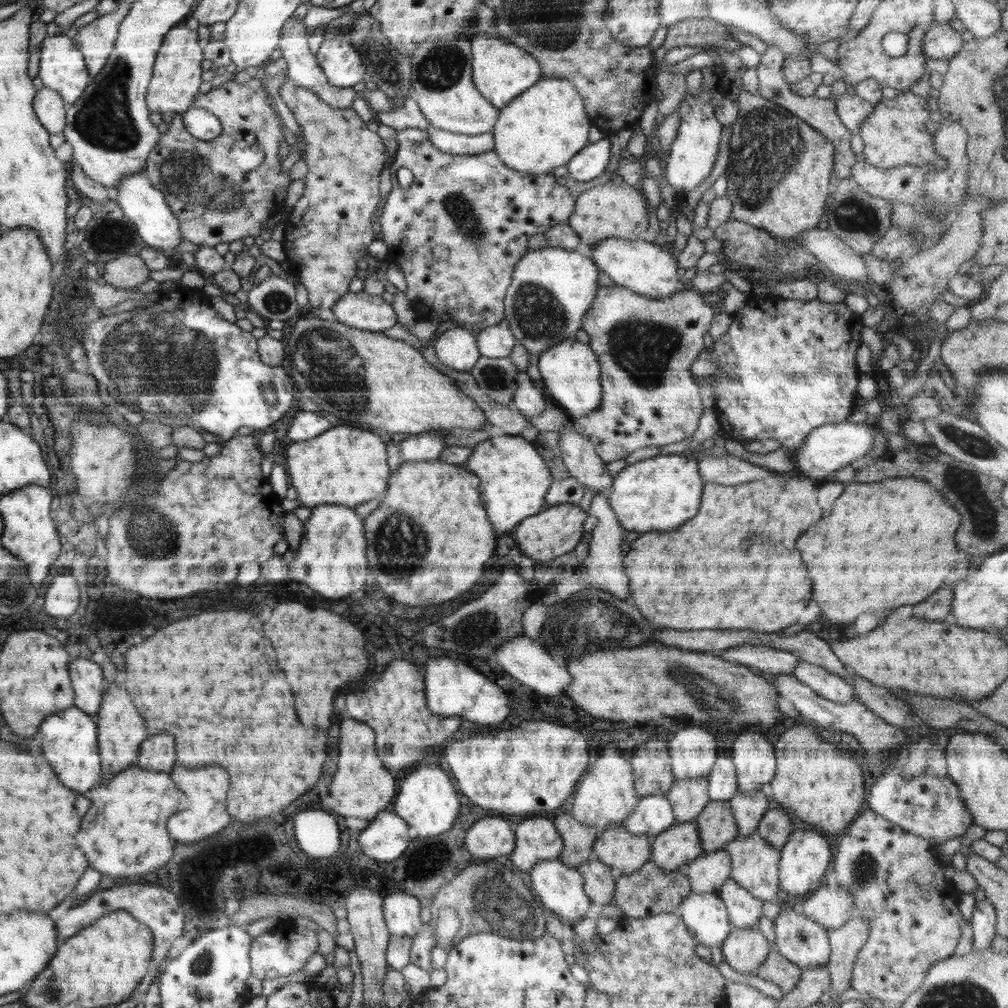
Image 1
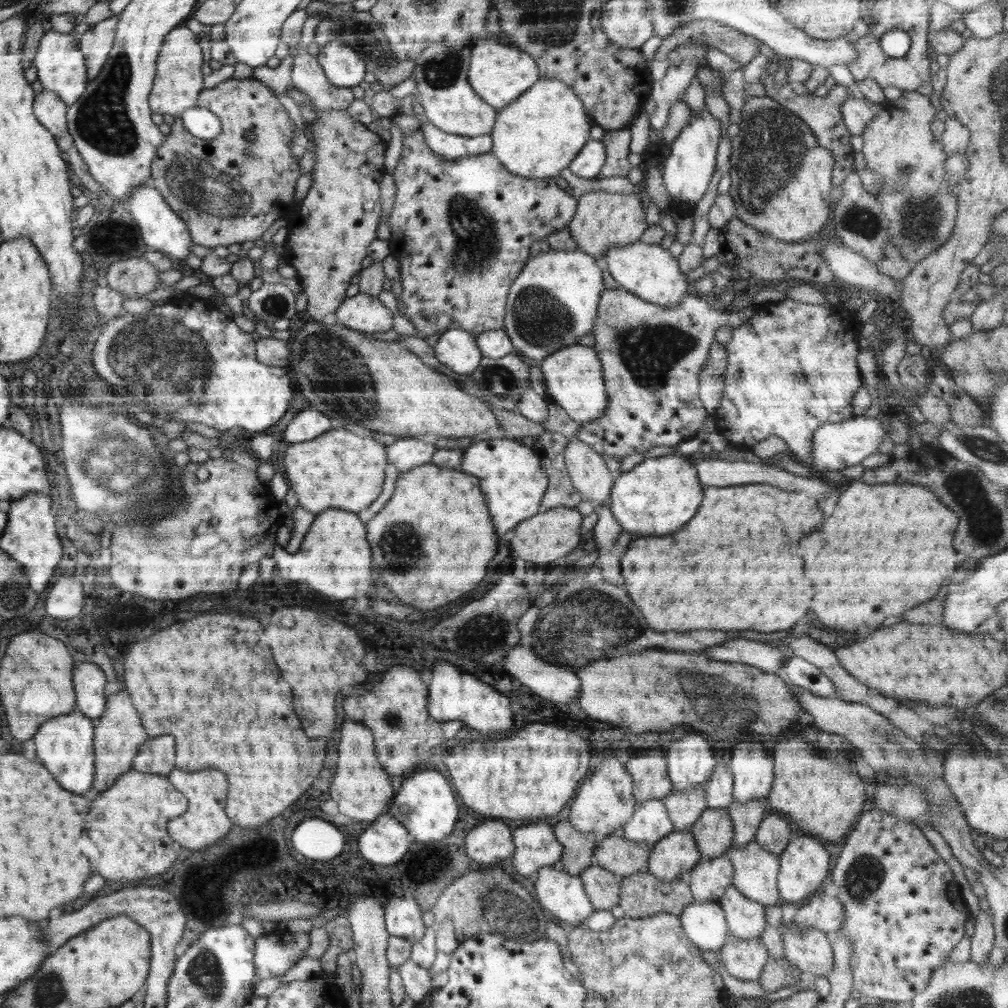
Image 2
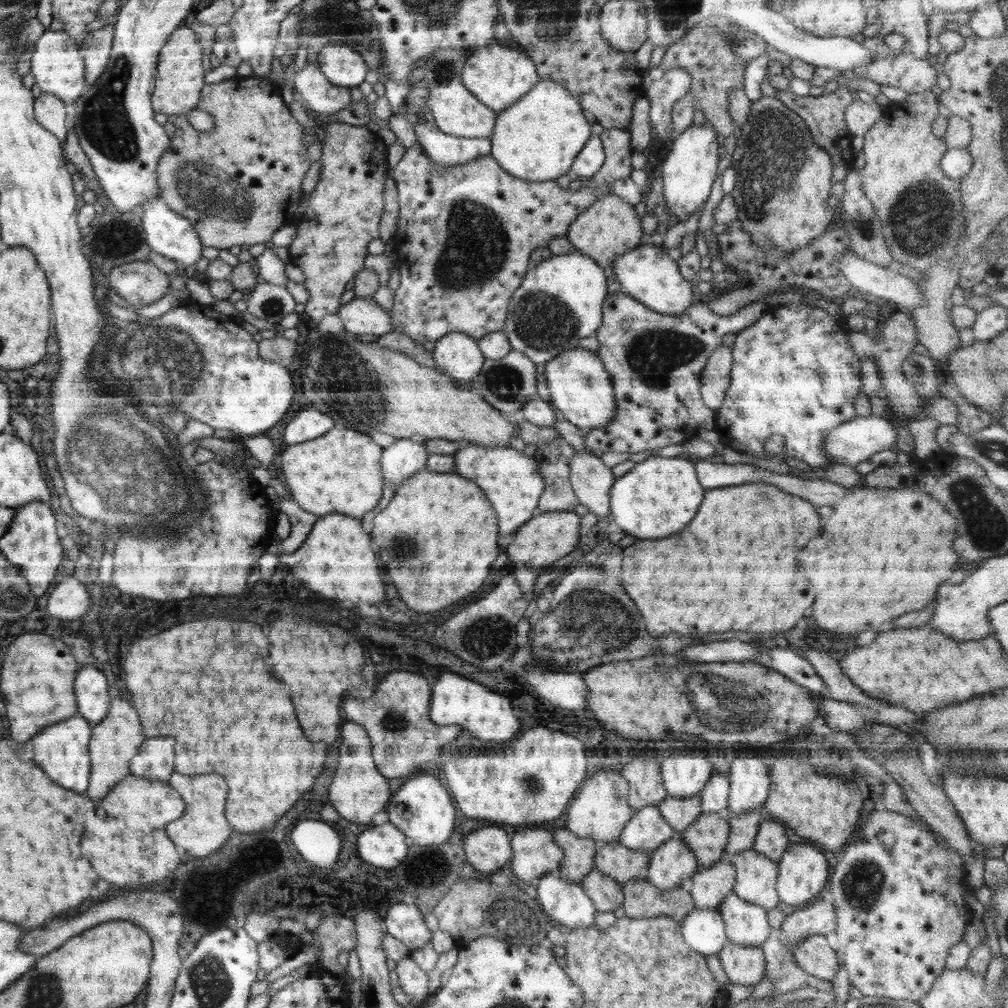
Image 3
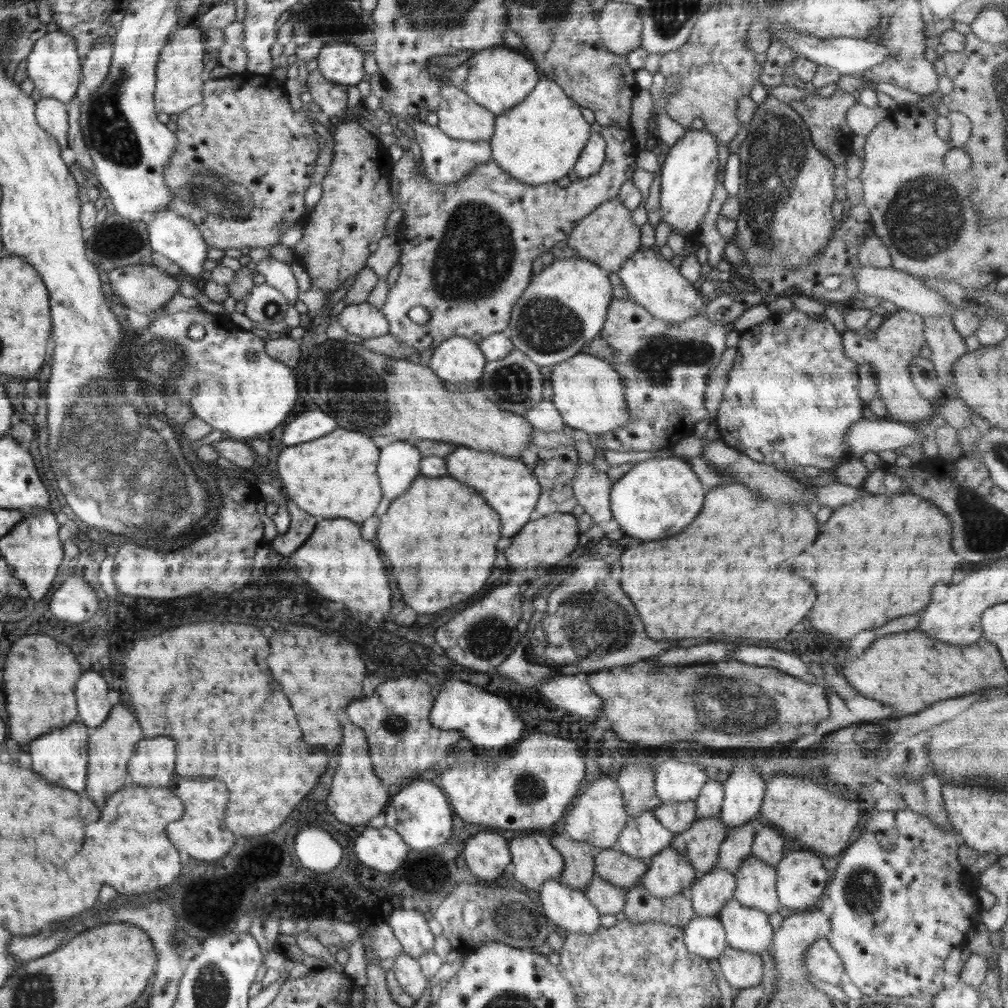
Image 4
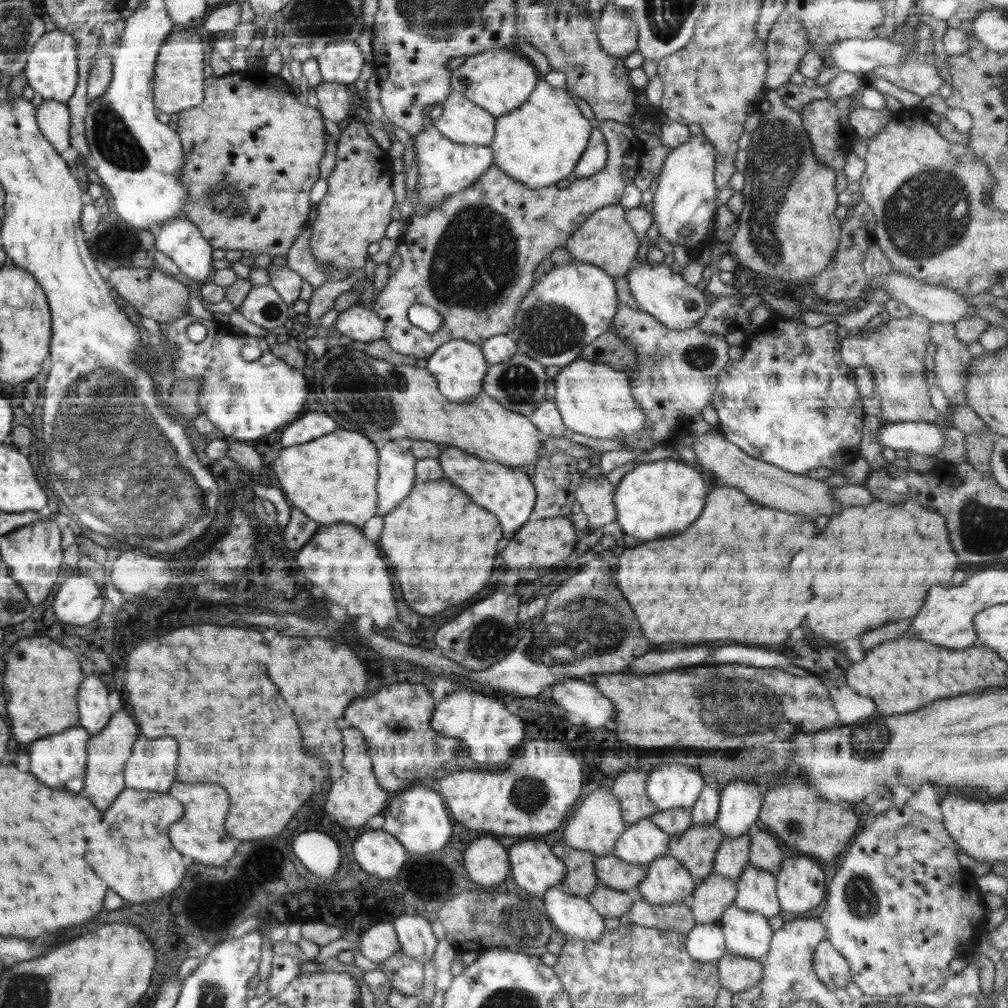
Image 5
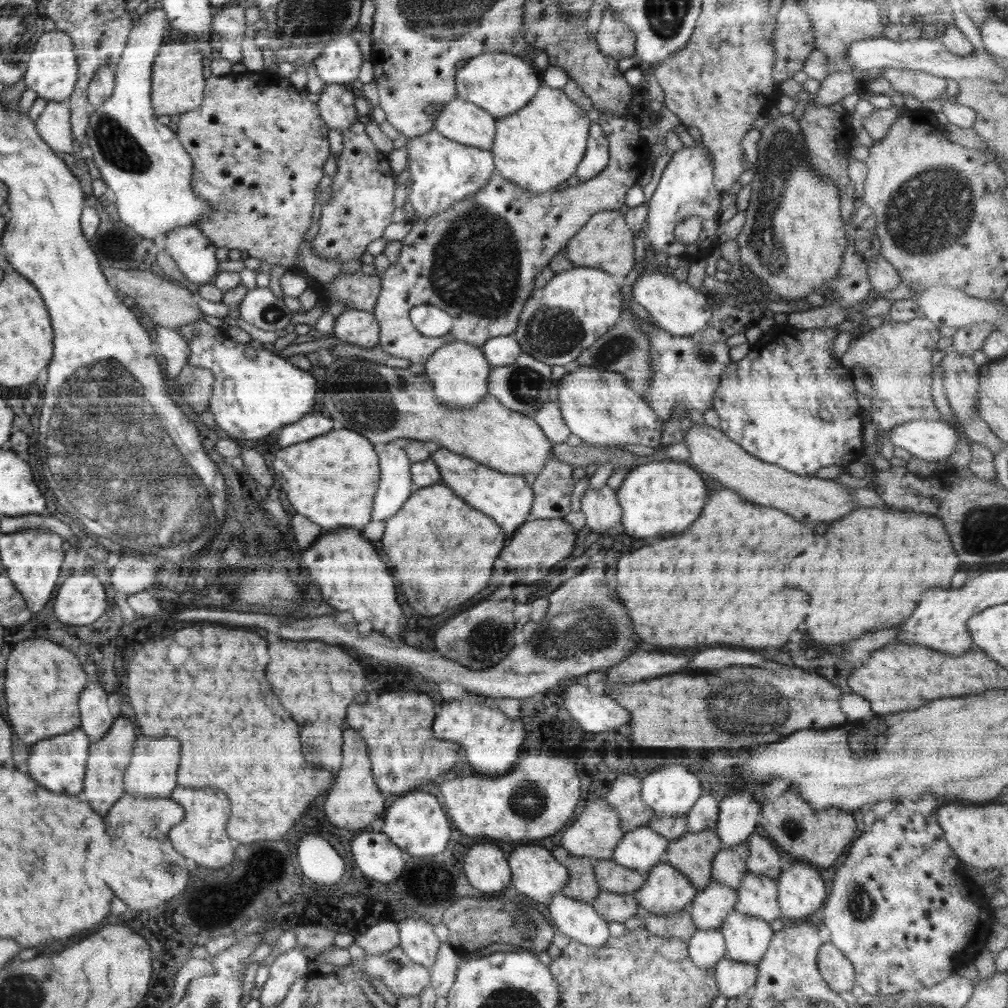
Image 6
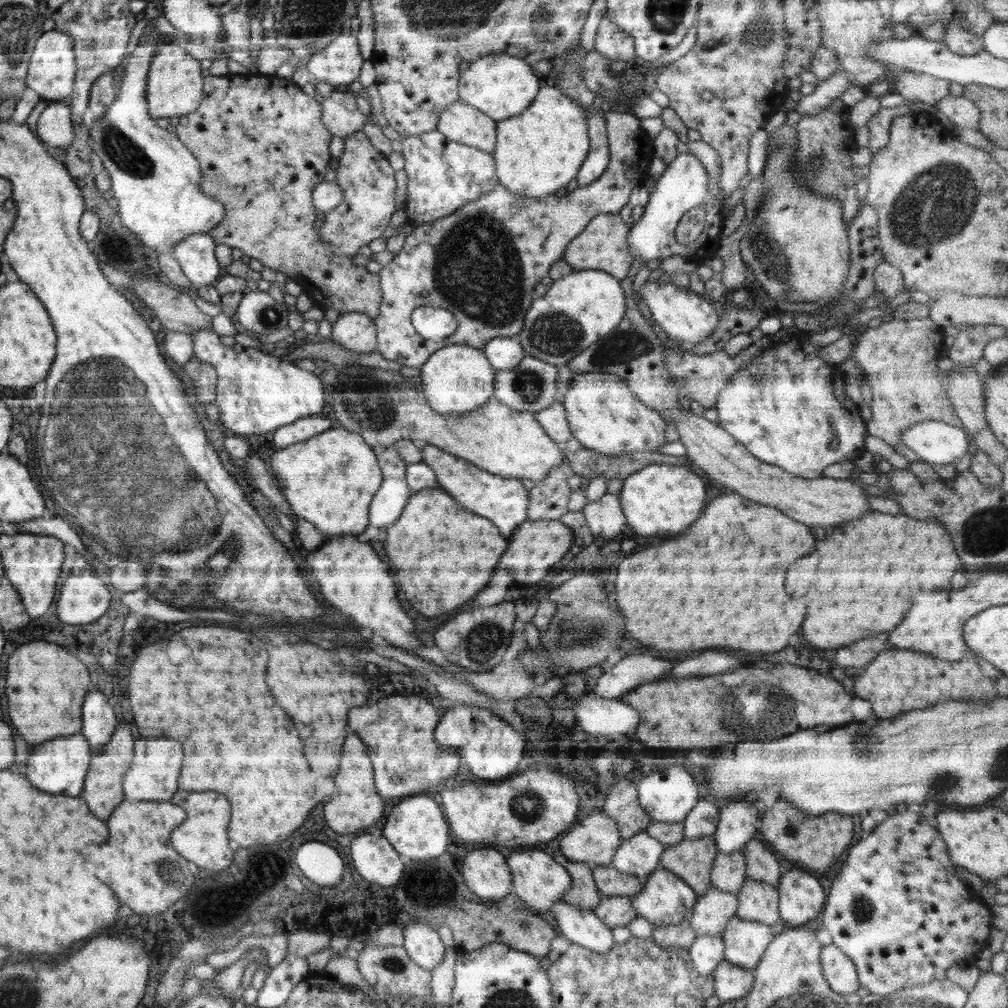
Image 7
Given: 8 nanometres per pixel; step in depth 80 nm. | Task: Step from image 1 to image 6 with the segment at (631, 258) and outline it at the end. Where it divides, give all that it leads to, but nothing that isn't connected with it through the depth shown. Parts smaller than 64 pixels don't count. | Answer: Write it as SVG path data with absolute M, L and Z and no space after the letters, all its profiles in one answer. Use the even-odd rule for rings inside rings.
M664 268L639 275L632 285L631 296L644 306L658 327L676 336L697 336L712 316L712 306L706 296L687 281L674 278L671 271Z

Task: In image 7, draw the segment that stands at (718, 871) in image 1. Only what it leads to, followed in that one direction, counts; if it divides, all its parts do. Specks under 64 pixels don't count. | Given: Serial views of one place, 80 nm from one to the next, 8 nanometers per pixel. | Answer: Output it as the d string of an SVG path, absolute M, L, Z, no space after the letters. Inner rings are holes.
M710 888L697 902L688 917L690 928L697 936L723 935L728 920L736 916L738 900L736 895Z

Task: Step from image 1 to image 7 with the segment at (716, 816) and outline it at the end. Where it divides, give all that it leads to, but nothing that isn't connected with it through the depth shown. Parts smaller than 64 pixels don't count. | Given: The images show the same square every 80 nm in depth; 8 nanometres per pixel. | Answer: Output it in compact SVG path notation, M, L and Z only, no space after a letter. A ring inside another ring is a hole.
M713 836L683 839L665 848L659 868L672 872L676 878L688 884L698 897L704 896L711 888L711 868L718 854Z

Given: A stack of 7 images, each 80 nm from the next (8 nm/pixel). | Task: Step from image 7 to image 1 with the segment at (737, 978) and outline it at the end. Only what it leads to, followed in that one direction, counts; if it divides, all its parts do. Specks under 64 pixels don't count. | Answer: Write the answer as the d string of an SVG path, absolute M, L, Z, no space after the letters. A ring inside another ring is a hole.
M733 928L720 945L724 962L743 974L754 974L772 947L759 928L738 930Z

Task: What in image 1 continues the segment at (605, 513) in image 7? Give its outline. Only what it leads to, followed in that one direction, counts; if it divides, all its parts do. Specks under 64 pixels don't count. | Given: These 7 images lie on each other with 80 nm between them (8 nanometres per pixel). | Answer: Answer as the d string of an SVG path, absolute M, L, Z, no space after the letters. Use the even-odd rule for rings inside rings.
M574 428L560 429L559 447L563 463L583 488L589 486L594 494L609 492L613 475L608 473L606 463L595 454L594 445L587 436Z

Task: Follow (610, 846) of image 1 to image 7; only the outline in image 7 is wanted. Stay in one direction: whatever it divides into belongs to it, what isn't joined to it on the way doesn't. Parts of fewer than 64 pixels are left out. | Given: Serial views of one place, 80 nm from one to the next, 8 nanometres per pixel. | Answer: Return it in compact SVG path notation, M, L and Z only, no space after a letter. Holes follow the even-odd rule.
M611 866L592 867L592 876L602 897L622 896L632 898L643 890L642 884L636 876L622 874Z

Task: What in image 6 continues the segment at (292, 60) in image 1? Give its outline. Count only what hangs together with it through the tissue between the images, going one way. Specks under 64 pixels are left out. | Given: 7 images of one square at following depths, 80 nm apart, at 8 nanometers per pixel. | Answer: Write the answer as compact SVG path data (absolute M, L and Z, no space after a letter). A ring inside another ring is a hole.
M326 84L317 105L320 116L330 129L344 132L360 120L354 107L357 94L354 90L347 90L346 85Z

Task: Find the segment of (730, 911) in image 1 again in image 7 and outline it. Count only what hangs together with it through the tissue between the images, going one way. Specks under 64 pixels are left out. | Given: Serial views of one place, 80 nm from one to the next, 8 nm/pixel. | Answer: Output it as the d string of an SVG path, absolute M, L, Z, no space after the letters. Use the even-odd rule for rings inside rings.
M734 916L728 920L721 937L725 944L725 960L736 966L754 970L775 935L766 924L740 920Z

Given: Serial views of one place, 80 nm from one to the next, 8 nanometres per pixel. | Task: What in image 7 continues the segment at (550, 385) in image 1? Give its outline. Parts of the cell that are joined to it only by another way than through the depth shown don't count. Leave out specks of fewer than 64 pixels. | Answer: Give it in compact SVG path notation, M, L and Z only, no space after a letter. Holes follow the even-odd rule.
M588 372L574 375L571 381L563 407L572 436L584 449L618 456L634 451L655 452L668 443L664 437L667 422L657 410L648 408L634 396L620 376Z

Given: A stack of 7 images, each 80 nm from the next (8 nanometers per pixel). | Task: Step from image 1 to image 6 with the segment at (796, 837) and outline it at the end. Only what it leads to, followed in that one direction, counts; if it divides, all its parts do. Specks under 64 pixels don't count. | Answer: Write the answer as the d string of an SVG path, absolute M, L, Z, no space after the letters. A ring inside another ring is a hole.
M795 860L794 864L786 870L781 872L776 879L779 908L782 919L787 923L795 923L802 918L806 918L814 914L820 909L826 900L826 888L824 882L817 872L817 868L804 861Z

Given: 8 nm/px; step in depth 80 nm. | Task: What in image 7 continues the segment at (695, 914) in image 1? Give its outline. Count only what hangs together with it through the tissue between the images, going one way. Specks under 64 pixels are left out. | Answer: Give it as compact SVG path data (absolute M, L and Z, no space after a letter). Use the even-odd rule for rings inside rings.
M697 936L687 949L692 966L700 976L710 976L718 964L725 960L725 944L719 936Z

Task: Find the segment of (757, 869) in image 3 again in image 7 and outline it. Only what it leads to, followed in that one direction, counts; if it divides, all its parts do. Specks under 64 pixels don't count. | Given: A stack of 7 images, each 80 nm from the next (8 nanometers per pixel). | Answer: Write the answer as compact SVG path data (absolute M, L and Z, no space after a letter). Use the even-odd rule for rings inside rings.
M747 879L736 895L740 920L760 922L769 927L779 920L779 892L764 882Z

